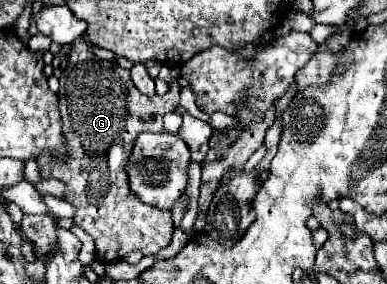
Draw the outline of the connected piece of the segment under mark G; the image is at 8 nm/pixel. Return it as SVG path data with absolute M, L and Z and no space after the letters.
M77 38L71 46L71 52L67 56L67 68L63 70L61 78L59 78L59 112L63 118L63 126L65 126L65 138L67 138L67 148L65 148L65 164L53 164L53 160L49 160L49 156L41 156L41 160L37 160L39 170L43 174L43 178L59 178L61 182L65 182L67 192L65 192L65 200L71 202L75 206L75 216L73 222L75 226L83 228L87 234L93 236L95 240L95 250L97 250L97 260L101 262L117 262L121 258L125 258L131 250L141 250L143 254L157 254L159 250L163 250L165 246L169 246L171 242L171 234L173 234L173 220L169 210L159 210L153 206L143 204L141 200L137 200L137 196L133 196L133 192L129 190L129 182L127 182L127 174L125 174L125 164L129 158L129 148L133 148L133 142L137 140L139 132L161 132L163 130L163 114L173 112L179 106L179 78L173 78L173 82L169 84L169 90L159 96L145 96L141 94L135 84L131 82L129 70L123 70L117 62L107 62L97 58L91 52L91 46L87 40Z

